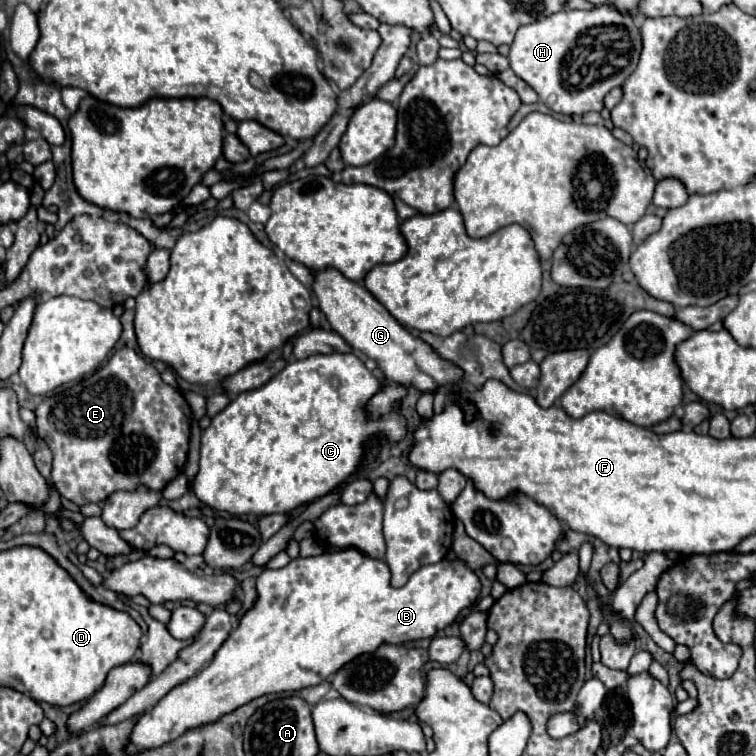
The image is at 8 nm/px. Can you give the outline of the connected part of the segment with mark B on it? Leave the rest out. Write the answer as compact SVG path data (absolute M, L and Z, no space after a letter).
M342 549L306 559L298 557L282 569L266 567L256 581L260 595L256 605L240 619L240 625L224 641L208 669L176 685L156 703L152 711L140 717L132 729L132 737L126 749L128 755L162 747L188 729L218 721L224 713L230 713L232 709L238 709L240 705L246 705L260 695L298 691L302 687L318 685L336 673L340 665L352 661L352 657L370 653L382 643L408 643L434 637L436 631L442 631L454 623L460 611L478 599L482 589L478 575L460 559L442 559L438 563L424 565L412 573L404 587L392 587L386 561L362 555L358 549Z

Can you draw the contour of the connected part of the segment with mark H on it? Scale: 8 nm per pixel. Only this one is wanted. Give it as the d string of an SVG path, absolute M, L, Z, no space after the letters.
M600 5L592 11L566 9L560 13L552 13L542 21L522 25L516 31L516 37L510 45L510 69L526 81L540 97L540 101L550 107L554 113L562 115L584 115L588 111L602 111L604 95L620 87L624 77L636 69L636 61L640 57L640 31L632 17L614 11L608 5Z

